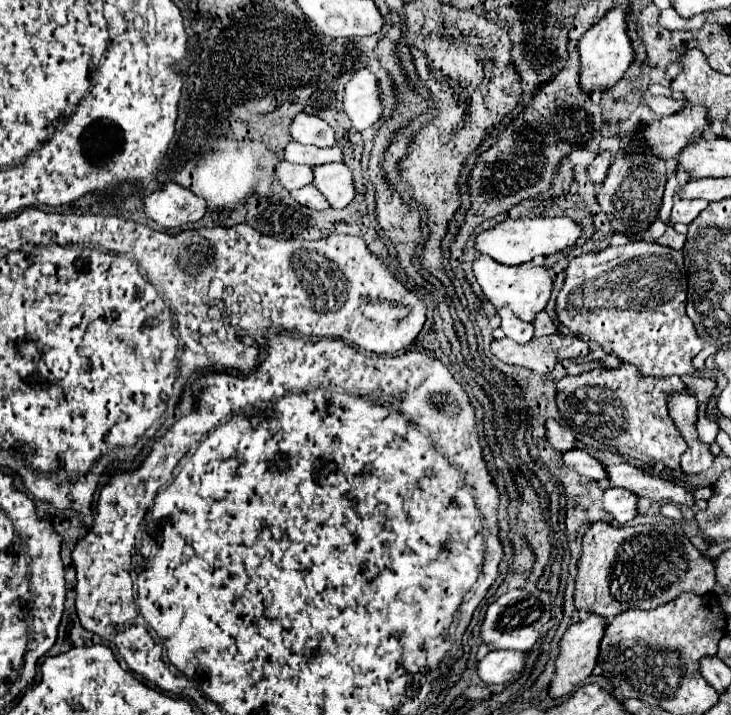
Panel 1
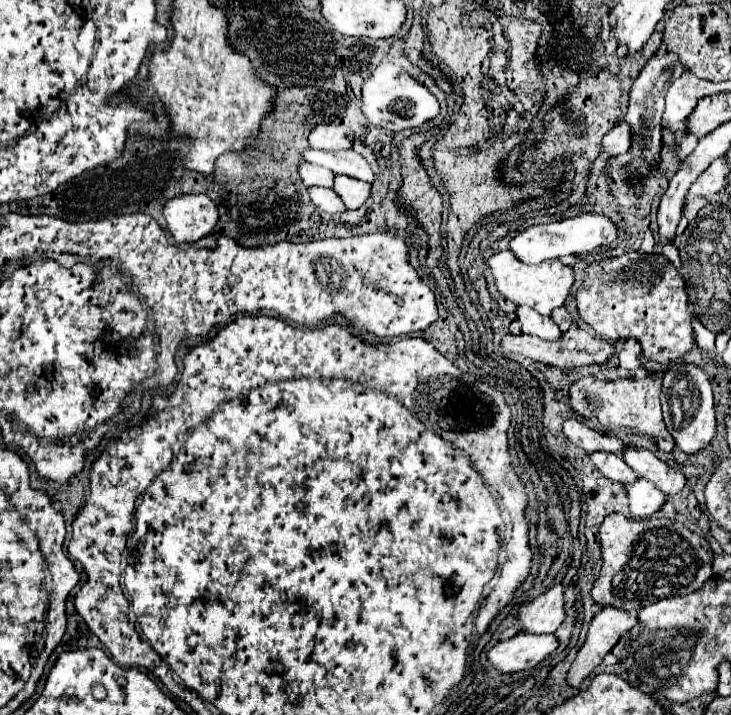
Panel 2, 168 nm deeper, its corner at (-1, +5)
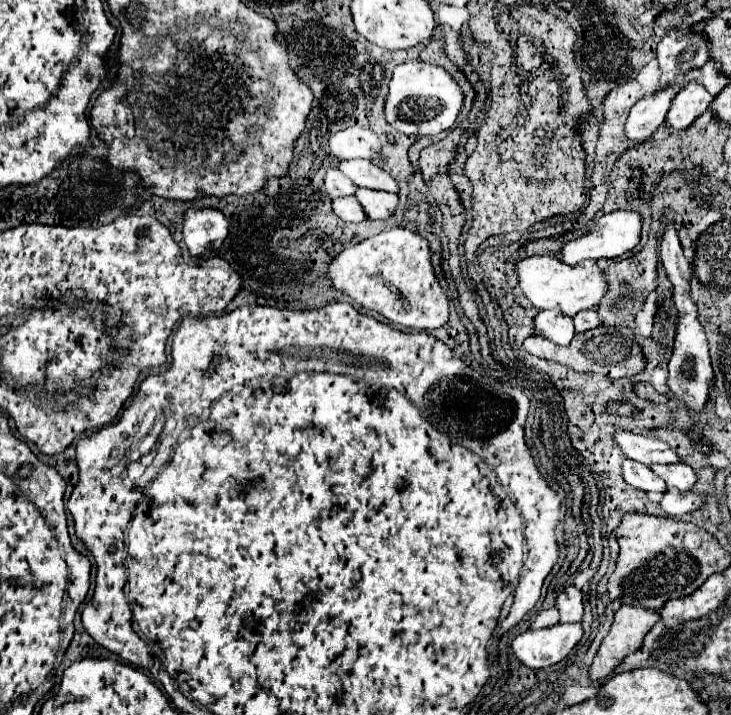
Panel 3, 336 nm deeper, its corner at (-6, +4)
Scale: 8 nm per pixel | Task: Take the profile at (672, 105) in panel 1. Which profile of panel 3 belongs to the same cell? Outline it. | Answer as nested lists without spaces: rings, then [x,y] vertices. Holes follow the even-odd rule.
[[[692,82],[686,88],[682,88],[682,92],[678,92],[666,116],[666,122],[676,130],[686,130],[700,114],[706,112],[706,108],[710,106],[710,100],[712,98],[708,90]]]

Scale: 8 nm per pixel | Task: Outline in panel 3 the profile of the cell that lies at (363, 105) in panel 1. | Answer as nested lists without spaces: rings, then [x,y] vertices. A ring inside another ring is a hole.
[[[420,60],[404,62],[394,68],[394,76],[390,80],[386,118],[388,124],[400,134],[434,136],[452,128],[452,124],[460,114],[462,102],[464,102],[462,88],[442,66],[420,62]]]

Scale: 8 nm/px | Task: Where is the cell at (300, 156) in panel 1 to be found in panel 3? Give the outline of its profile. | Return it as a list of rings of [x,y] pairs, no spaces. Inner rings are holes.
[[[346,160],[340,164],[340,170],[360,188],[398,194],[396,180],[388,172],[384,172],[382,168],[372,164],[370,160]]]

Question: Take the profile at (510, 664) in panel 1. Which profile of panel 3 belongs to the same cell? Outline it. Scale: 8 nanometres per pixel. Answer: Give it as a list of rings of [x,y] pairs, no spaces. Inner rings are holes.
[[[580,622],[554,624],[542,630],[528,630],[518,634],[512,642],[514,654],[528,668],[544,668],[564,660],[580,642],[584,630]]]

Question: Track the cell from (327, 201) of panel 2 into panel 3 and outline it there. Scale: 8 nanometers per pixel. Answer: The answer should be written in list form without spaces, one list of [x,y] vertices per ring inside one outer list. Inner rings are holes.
[[[354,196],[332,200],[332,208],[334,208],[336,216],[340,216],[344,222],[362,222],[368,218],[364,208],[360,206],[360,202]]]

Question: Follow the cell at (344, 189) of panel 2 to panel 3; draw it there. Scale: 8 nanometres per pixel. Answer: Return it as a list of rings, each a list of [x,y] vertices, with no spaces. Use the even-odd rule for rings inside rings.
[[[358,188],[356,198],[360,200],[362,208],[368,212],[372,220],[386,220],[394,216],[398,206],[398,196],[392,196],[388,192],[372,192],[366,188]]]

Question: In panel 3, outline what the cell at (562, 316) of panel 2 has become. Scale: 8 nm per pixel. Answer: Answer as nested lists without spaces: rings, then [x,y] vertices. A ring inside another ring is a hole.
[[[592,308],[592,310],[584,310],[584,312],[576,314],[574,324],[576,324],[576,332],[586,332],[590,328],[596,328],[600,324],[598,322],[598,312]]]

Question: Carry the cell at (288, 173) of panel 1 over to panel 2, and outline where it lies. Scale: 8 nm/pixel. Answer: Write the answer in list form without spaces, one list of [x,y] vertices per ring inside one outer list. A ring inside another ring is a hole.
[[[299,163],[297,173],[299,173],[301,183],[303,183],[305,187],[311,187],[311,185],[331,187],[331,183],[333,183],[333,173],[331,173],[331,171],[327,171],[325,167],[319,167],[319,165]]]

